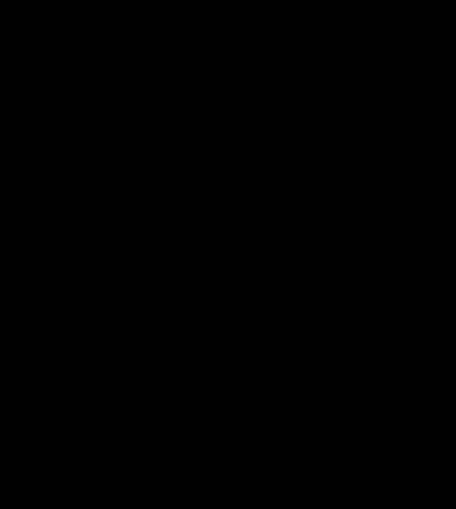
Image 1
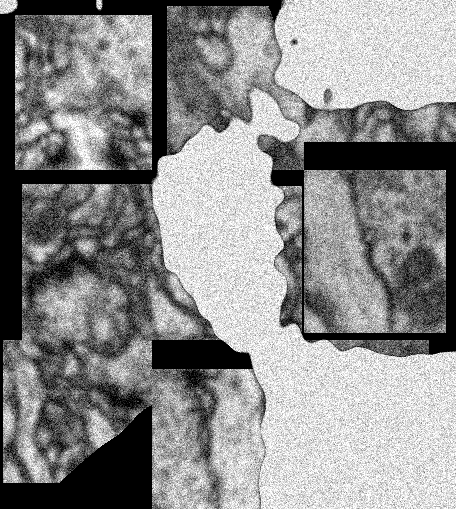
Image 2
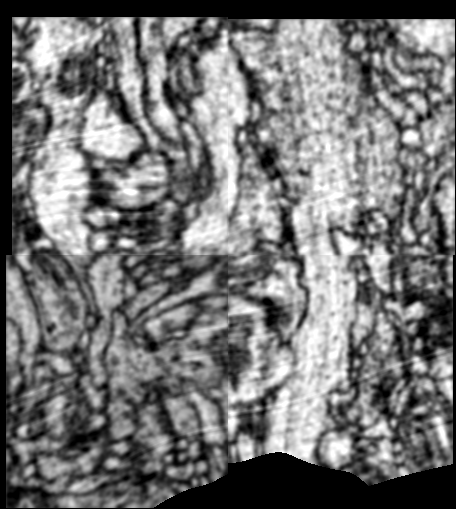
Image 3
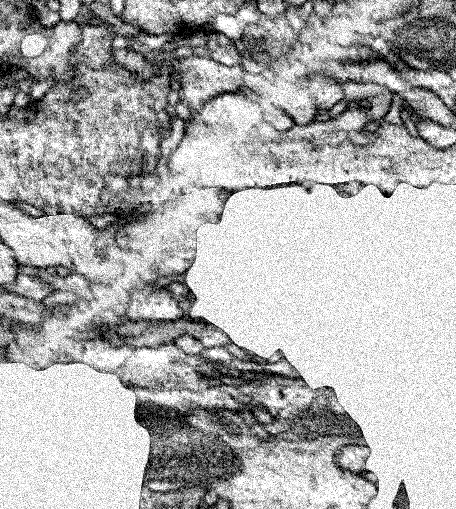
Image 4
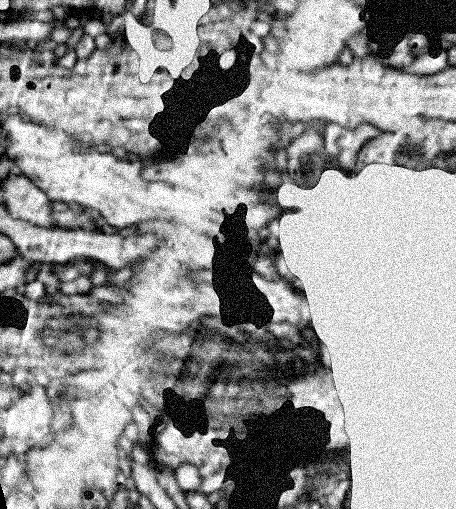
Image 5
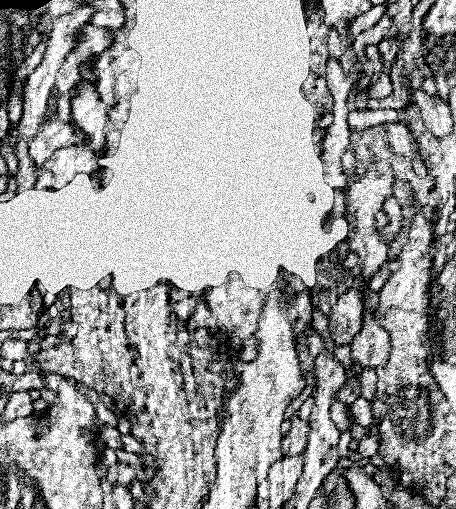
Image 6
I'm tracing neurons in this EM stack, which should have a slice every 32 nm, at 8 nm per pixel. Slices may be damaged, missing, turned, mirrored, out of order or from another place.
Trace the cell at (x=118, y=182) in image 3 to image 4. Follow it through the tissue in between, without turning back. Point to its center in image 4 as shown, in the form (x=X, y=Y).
(x=155, y=302)

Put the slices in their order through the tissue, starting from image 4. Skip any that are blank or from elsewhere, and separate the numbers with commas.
4, 2, 6, 5, 3

